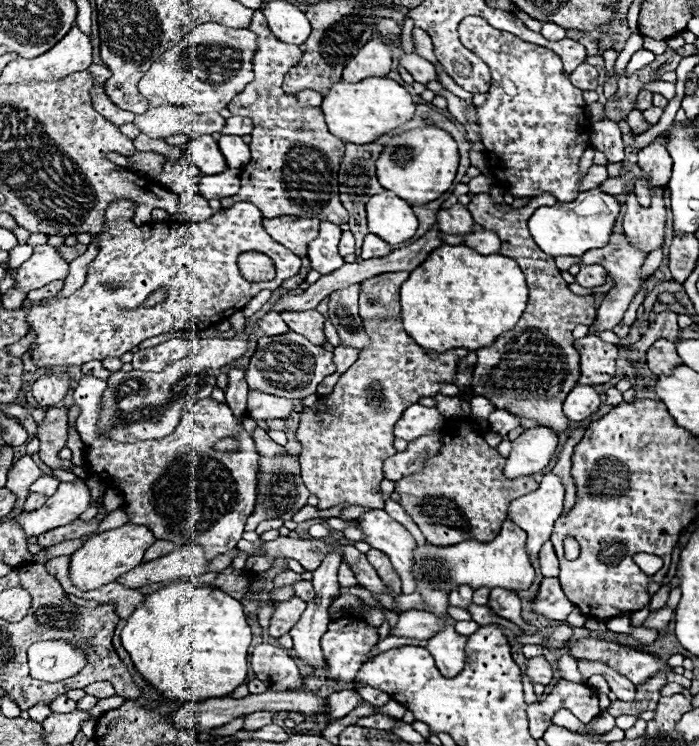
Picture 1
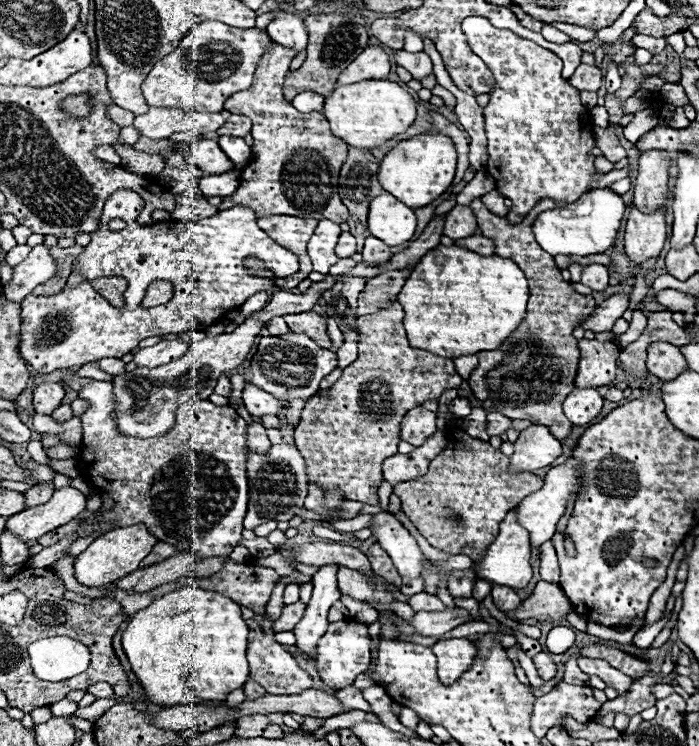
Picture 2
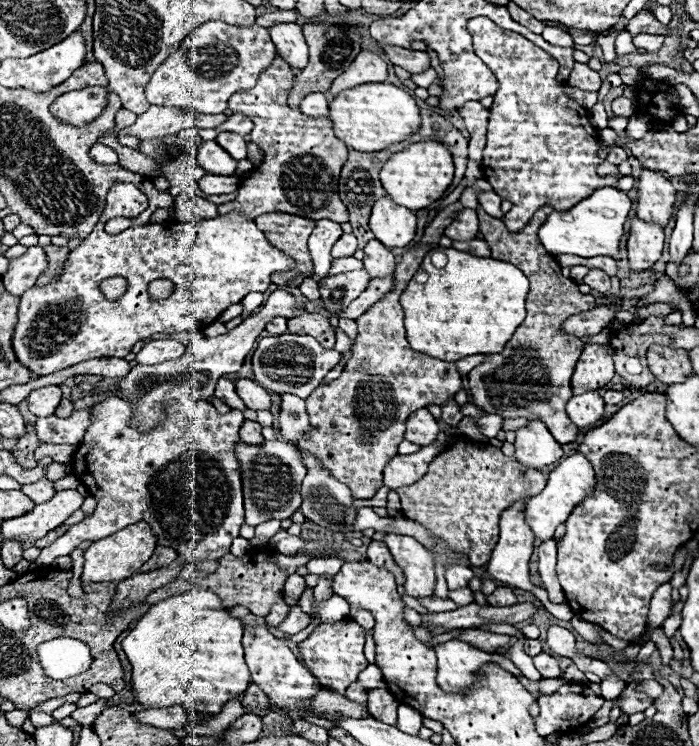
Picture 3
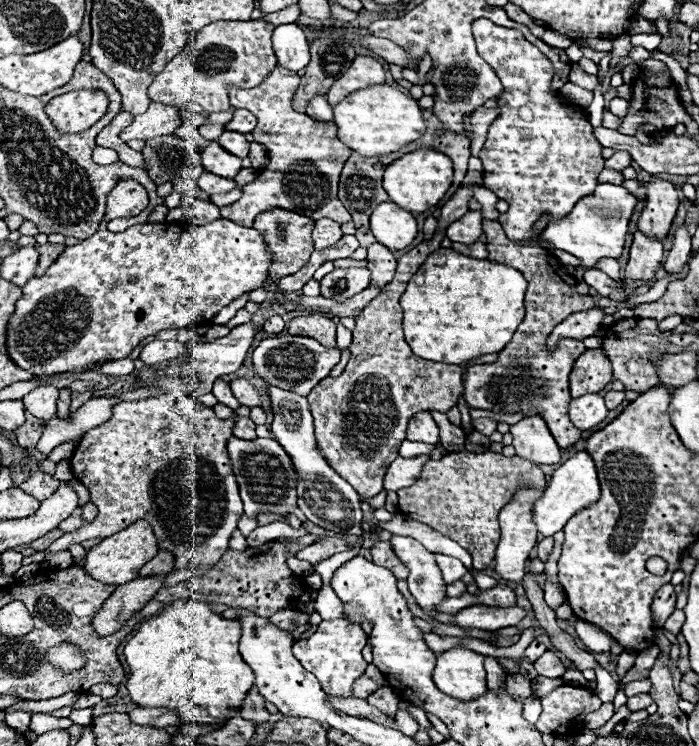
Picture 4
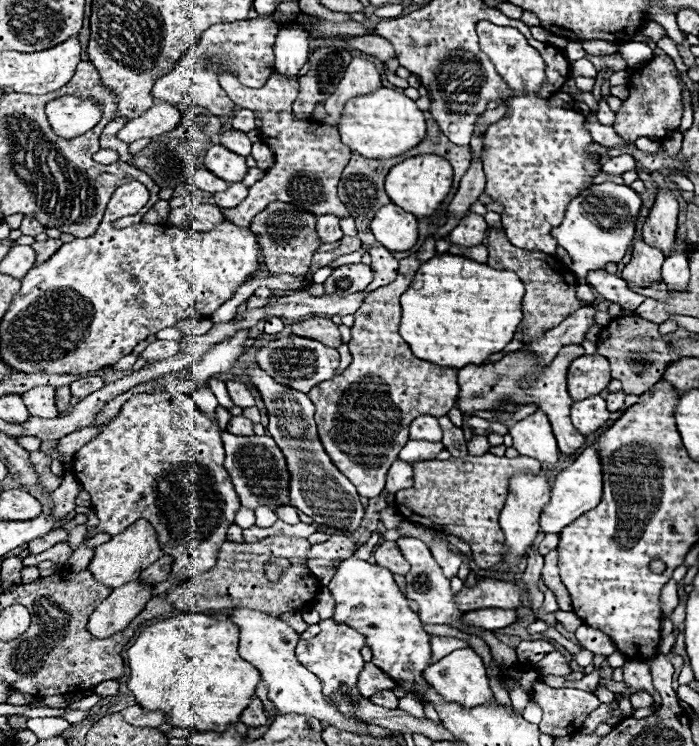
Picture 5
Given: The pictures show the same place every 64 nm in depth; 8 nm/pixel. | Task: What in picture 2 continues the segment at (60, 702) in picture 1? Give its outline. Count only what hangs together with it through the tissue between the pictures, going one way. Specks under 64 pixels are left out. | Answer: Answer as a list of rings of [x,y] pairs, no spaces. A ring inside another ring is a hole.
[[[66,697],[51,706],[53,716],[70,716],[78,709],[78,704],[70,701]]]

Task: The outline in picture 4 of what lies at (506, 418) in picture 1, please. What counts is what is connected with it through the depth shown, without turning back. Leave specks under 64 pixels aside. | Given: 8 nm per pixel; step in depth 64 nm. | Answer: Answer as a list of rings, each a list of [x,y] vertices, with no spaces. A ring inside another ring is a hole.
[[[478,418],[478,420],[472,420],[472,426],[474,426],[474,430],[478,430],[478,432],[482,432],[484,436],[490,436],[492,432],[496,432],[496,420],[492,420],[492,418]]]

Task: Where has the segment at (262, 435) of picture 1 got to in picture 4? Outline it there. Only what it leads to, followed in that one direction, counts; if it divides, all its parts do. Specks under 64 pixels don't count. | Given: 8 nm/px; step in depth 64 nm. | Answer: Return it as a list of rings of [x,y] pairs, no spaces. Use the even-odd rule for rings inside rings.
[[[238,418],[234,436],[240,436],[244,440],[254,440],[256,438],[256,424],[250,418]]]

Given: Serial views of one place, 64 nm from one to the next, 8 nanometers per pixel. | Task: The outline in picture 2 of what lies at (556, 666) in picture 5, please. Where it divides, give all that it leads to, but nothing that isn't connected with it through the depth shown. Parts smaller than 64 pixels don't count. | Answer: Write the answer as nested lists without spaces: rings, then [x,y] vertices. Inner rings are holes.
[[[540,652],[540,654],[536,654],[532,660],[534,660],[534,666],[536,666],[538,676],[540,676],[544,682],[548,682],[550,678],[554,678],[554,674],[556,674],[556,664],[550,660],[548,654]]]

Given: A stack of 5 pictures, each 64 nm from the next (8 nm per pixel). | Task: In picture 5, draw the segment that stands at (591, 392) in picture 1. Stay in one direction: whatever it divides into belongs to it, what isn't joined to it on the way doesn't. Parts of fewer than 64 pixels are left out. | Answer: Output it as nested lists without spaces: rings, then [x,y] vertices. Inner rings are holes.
[[[596,394],[580,402],[574,402],[570,408],[570,418],[572,418],[572,424],[582,434],[592,434],[606,424],[606,420],[610,418],[610,412],[606,410],[606,400]]]

